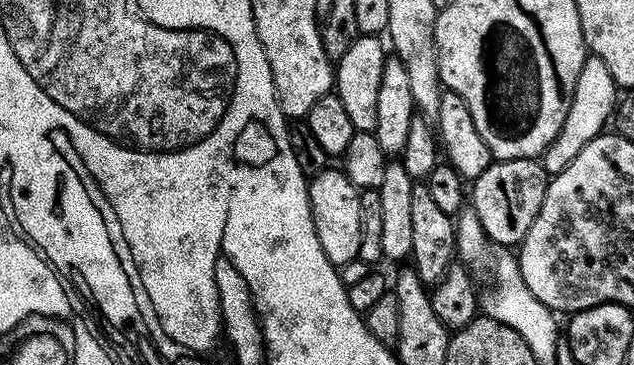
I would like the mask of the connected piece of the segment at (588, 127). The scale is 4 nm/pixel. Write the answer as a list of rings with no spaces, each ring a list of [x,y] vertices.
[[[588,56],[583,61],[581,76],[577,76],[577,84],[573,92],[571,107],[565,116],[565,124],[559,135],[551,141],[549,148],[543,151],[541,155],[542,164],[548,176],[554,176],[565,171],[565,168],[573,163],[585,144],[589,144],[597,135],[608,129],[616,105],[617,87],[609,68],[605,68],[605,60]]]

